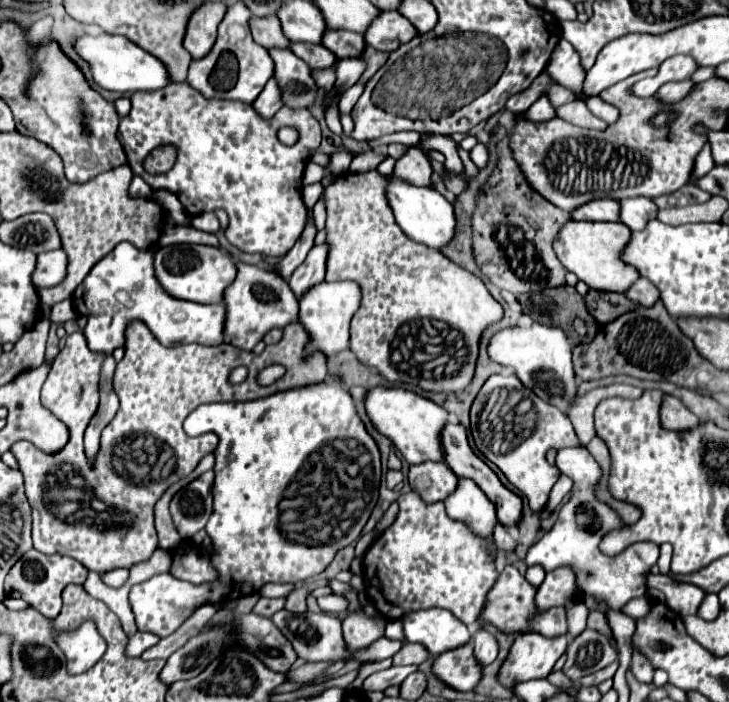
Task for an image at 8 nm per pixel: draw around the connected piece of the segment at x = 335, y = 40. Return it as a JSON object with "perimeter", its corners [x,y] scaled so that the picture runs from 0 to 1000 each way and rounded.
{"perimeter":[[[447,41],[442,50],[442,64],[447,70],[453,70],[464,84],[472,84],[477,78],[497,78],[497,73],[499,73],[497,50],[480,47],[480,44]]]}

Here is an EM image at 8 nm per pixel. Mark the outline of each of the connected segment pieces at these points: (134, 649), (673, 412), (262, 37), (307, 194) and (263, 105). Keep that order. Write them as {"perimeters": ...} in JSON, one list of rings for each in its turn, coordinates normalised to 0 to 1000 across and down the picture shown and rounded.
{"perimeters":[[[[184,902],[178,910],[176,910],[176,922],[173,922],[173,936],[192,936],[203,922],[214,919],[217,910],[214,905],[200,905],[200,902]]],[[[911,560],[911,566],[908,566],[908,608],[911,611],[944,614],[944,611],[955,608],[955,603],[957,603],[955,591],[949,591],[933,568]]],[[[346,24],[343,27],[346,56],[359,67],[395,67],[398,58],[387,50],[387,38],[381,38],[381,24]]],[[[428,261],[428,264],[422,264],[422,266],[417,266],[417,269],[414,269],[414,286],[420,289],[420,295],[422,295],[422,298],[428,298],[428,295],[431,295],[431,289],[439,283],[442,272],[444,272],[442,261]]],[[[376,110],[365,118],[365,124],[359,127],[359,132],[354,135],[354,141],[346,150],[359,167],[376,167],[376,161],[390,150],[387,147],[387,130],[384,130]]]]}

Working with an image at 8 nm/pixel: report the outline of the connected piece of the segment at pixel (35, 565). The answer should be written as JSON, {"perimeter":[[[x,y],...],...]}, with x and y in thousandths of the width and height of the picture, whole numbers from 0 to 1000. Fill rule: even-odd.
{"perimeter":[[[41,782],[11,813],[11,819],[8,819],[8,848],[25,848],[38,862],[52,868],[60,879],[77,882],[80,873],[82,873],[82,865],[85,865],[82,845],[96,830],[112,833],[115,825],[118,825],[118,816],[121,816],[121,811],[115,811],[112,802],[107,802],[107,799],[91,793],[91,791],[60,791],[49,782]]]}

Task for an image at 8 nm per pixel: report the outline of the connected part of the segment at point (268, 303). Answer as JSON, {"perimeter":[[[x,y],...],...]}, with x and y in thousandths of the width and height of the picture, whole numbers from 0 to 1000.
{"perimeter":[[[326,372],[324,386],[324,397],[307,415],[307,486],[326,497],[343,500],[354,486],[359,486],[365,472],[376,466],[387,469],[392,460],[409,454],[409,429],[403,426],[403,417],[390,397],[354,377],[337,377]]]}

